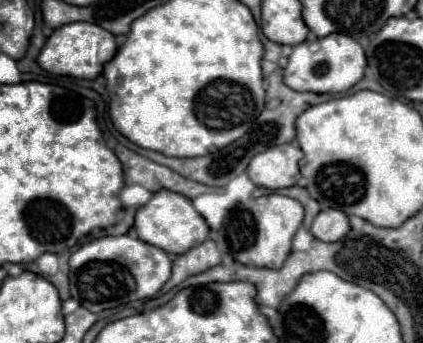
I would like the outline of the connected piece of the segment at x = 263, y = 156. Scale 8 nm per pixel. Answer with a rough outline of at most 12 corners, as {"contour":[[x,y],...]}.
{"contour":[[276,145],[252,157],[246,173],[266,189],[300,179],[302,149]]}

